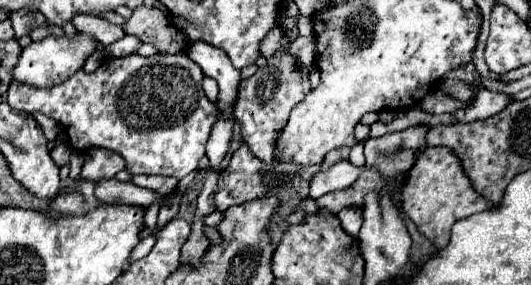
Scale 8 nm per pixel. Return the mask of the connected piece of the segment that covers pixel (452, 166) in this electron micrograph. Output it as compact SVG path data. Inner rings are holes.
M427 147L411 167L401 195L403 195L401 203L403 213L419 227L419 231L429 241L435 243L437 251L447 247L451 239L451 225L457 219L495 207L495 203L483 199L473 189L469 177L463 171L459 157L449 147Z

